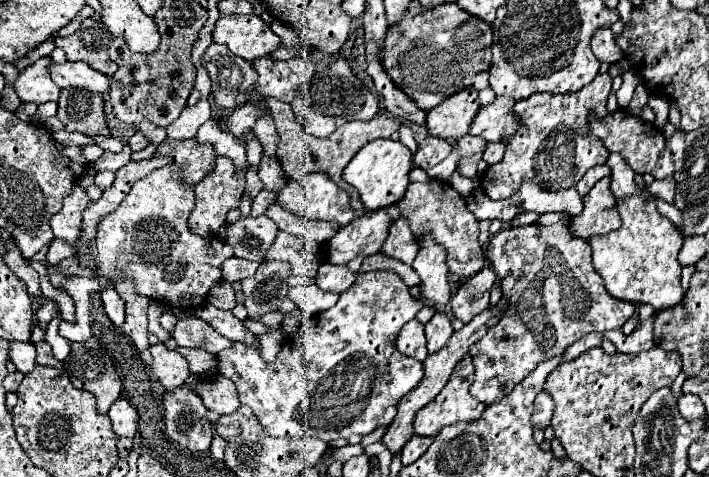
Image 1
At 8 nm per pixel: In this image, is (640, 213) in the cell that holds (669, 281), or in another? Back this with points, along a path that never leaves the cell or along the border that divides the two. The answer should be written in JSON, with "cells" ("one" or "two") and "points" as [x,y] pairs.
{"cells":"one","points":[[655,270]]}

